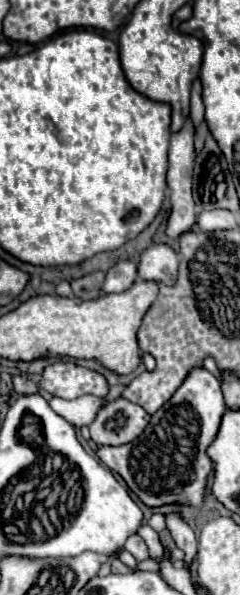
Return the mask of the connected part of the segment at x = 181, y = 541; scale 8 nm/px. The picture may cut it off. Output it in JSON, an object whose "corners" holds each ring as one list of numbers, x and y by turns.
{"corners":[[171,514,171,516,167,516,167,528,169,528,177,548,185,552,183,562,185,562,185,568,189,570,197,556,197,538,195,538,191,526,187,522,183,522,179,514]]}

